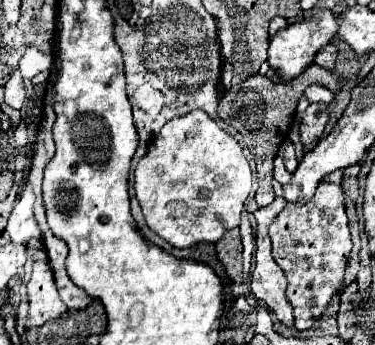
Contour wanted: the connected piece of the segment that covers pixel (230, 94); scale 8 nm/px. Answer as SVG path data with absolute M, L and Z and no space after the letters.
M310 65L302 75L298 75L296 79L292 79L290 83L272 83L266 75L252 75L250 79L242 81L240 85L234 85L232 89L228 89L224 93L224 97L220 99L220 105L218 105L218 117L222 117L230 127L234 127L246 147L256 155L256 171L258 171L258 191L256 191L256 203L260 207L264 205L270 205L274 201L274 189L272 189L272 179L274 179L274 157L280 149L280 145L288 139L288 131L290 131L290 123L292 123L292 117L296 113L296 105L298 105L298 99L302 97L304 89L312 83L326 83L326 87L330 91L338 91L342 85L340 85L340 77L336 77L332 71L326 71L318 65Z

